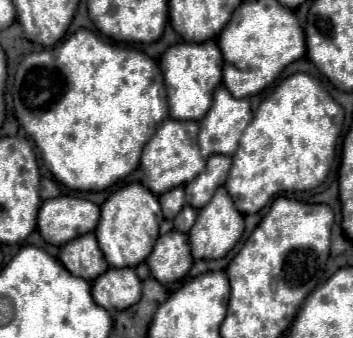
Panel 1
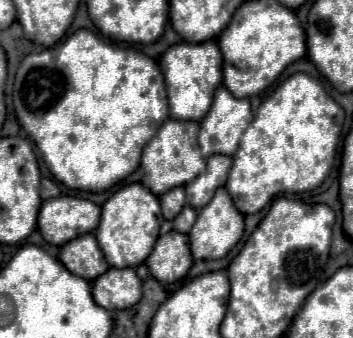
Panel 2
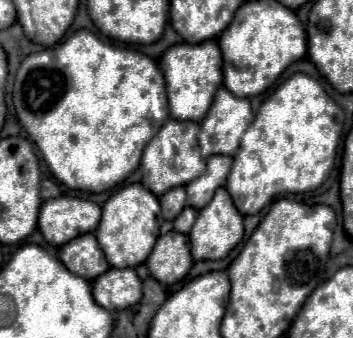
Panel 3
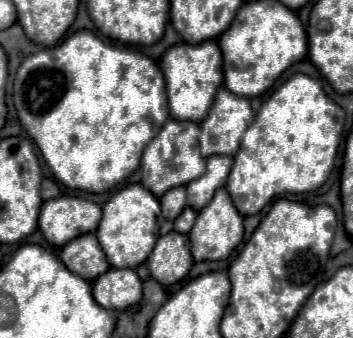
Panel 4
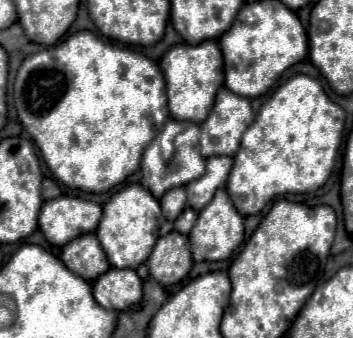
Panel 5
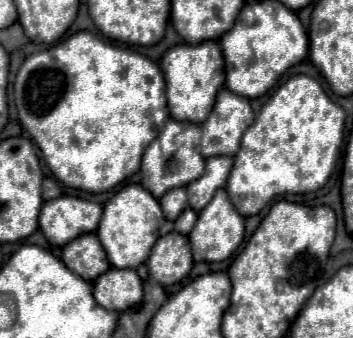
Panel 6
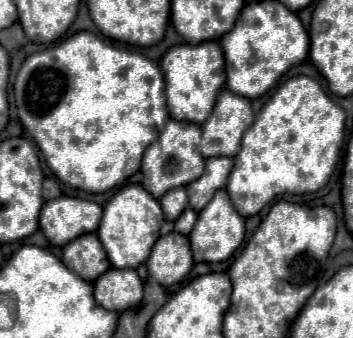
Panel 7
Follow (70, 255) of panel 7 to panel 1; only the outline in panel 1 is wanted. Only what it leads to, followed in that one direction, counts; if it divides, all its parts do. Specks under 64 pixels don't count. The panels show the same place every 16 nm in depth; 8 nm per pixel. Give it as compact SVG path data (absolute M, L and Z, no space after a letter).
M92 232L78 236L76 240L70 240L68 244L64 244L60 248L58 260L74 276L80 276L88 282L92 282L96 276L100 276L108 270L108 262L104 260L104 254L100 252L100 246Z

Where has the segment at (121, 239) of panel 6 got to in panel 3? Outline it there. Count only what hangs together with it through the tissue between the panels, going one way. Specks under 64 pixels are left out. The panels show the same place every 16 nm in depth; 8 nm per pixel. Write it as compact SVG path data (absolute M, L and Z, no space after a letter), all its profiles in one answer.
M128 184L120 188L102 208L102 220L96 238L114 268L136 268L146 262L159 237L161 207L159 199L152 196L142 184Z

